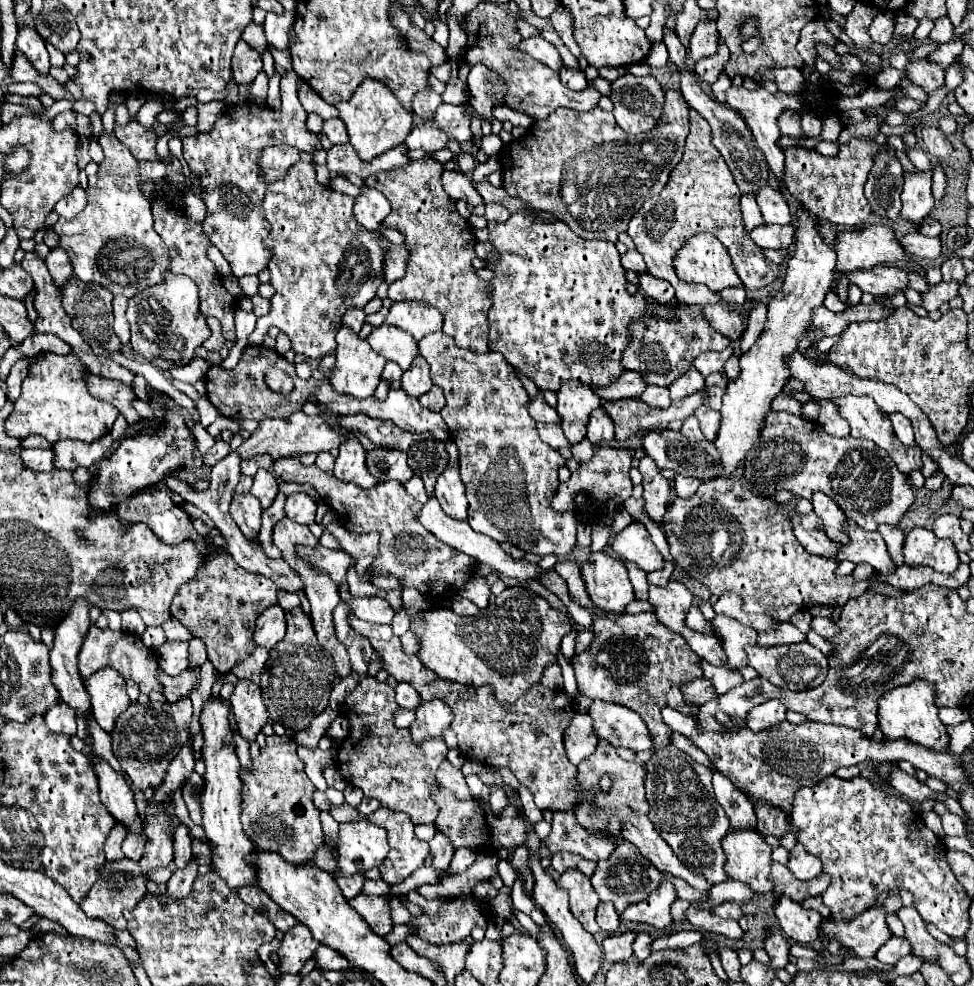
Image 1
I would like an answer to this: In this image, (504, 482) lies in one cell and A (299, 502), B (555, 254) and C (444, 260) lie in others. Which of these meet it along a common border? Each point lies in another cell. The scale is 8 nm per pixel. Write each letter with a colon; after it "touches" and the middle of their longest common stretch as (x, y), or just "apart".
A: apart
B: touches (504, 358)
C: touches (462, 347)

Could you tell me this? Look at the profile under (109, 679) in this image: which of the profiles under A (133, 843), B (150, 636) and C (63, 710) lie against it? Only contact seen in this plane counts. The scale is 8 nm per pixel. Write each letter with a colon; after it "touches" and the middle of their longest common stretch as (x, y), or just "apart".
A: apart
B: apart
C: apart

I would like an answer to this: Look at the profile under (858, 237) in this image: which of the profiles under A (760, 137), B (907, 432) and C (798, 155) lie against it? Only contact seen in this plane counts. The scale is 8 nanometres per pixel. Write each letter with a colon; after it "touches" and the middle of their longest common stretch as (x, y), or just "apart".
A: apart
B: apart
C: touches (851, 228)

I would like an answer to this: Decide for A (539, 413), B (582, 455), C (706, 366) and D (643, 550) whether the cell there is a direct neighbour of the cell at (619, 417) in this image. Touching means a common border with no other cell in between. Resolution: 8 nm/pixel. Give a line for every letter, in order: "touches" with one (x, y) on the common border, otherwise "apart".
A: apart
B: apart
C: apart
D: apart

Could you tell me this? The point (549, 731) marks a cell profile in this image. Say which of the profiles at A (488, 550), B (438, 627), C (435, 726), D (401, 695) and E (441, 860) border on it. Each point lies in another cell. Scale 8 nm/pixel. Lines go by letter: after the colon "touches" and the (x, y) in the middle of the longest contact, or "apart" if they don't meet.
A: apart
B: touches (476, 686)
C: touches (446, 703)
D: touches (413, 686)
E: apart

